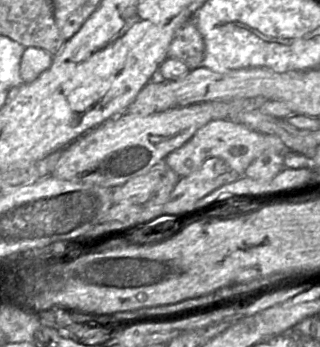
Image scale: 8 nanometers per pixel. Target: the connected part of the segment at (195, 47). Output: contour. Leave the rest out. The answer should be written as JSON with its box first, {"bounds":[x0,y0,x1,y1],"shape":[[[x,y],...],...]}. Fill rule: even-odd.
{"bounds":[168,20,204,70],"shape":[[[189,20],[176,32],[168,57],[183,61],[190,70],[201,67],[204,58],[204,41],[194,21]]]}

